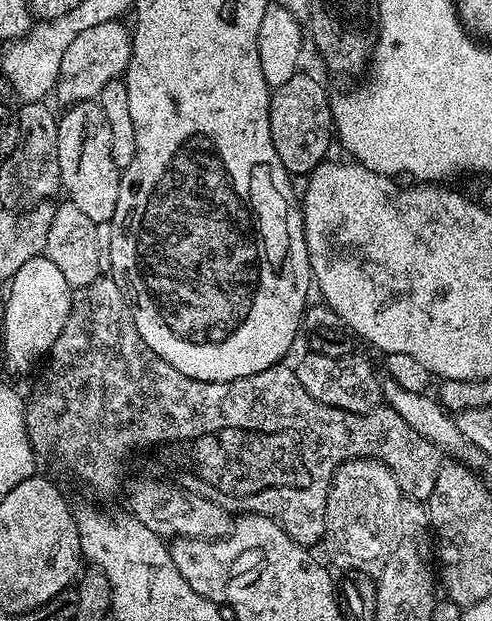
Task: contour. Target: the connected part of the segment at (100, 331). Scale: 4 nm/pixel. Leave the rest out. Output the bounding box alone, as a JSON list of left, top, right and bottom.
[26,276,443,547]

